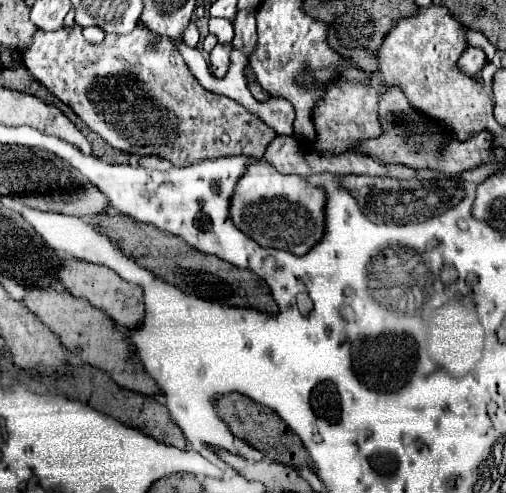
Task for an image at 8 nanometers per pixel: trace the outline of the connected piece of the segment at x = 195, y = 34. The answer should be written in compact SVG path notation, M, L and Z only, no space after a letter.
M190 22L189 26L185 29L185 34L183 34L183 40L185 40L185 44L187 46L191 46L191 48L197 48L197 44L199 44L199 30L197 30L197 26Z

